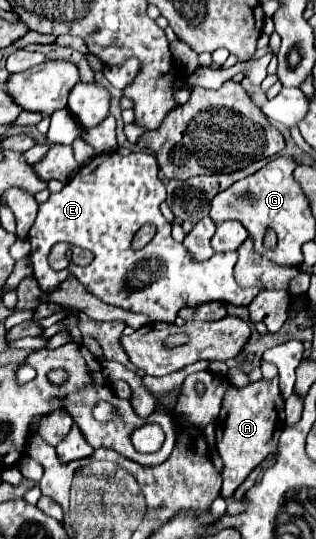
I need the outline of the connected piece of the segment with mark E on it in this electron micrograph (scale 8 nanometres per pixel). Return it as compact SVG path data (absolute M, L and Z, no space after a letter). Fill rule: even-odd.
M103 153L83 165L77 177L59 193L51 193L49 199L39 205L37 219L29 231L29 259L39 287L53 291L73 275L103 303L165 323L173 323L181 307L197 307L209 301L249 305L263 287L241 289L237 285L233 277L237 251L215 253L207 261L195 261L183 243L171 237L171 225L159 211L159 205L165 201L165 185L157 173L157 161L149 153L129 153L127 157ZM145 223L157 225L157 235L145 249L133 251L131 239ZM55 243L79 245L81 249L89 249L95 257L87 267L75 269L75 273L53 271L47 263L47 255Z

